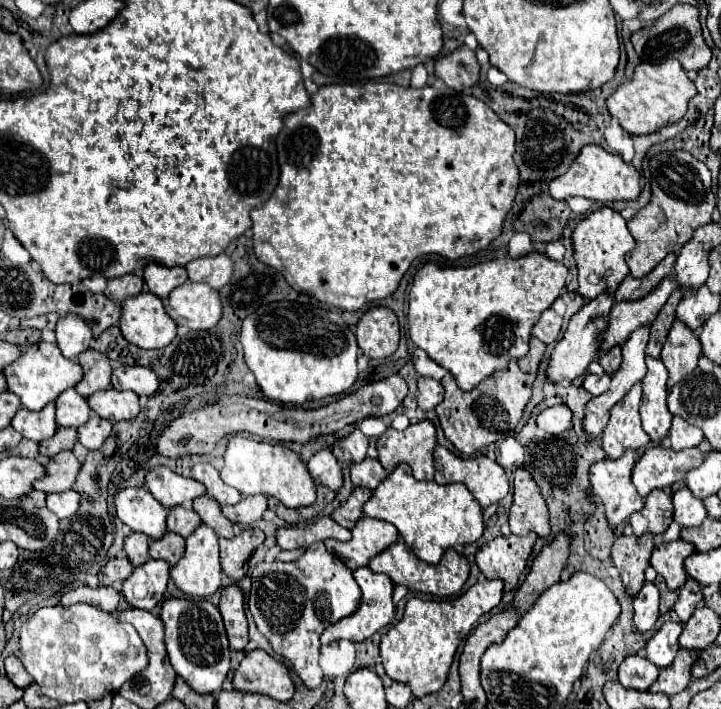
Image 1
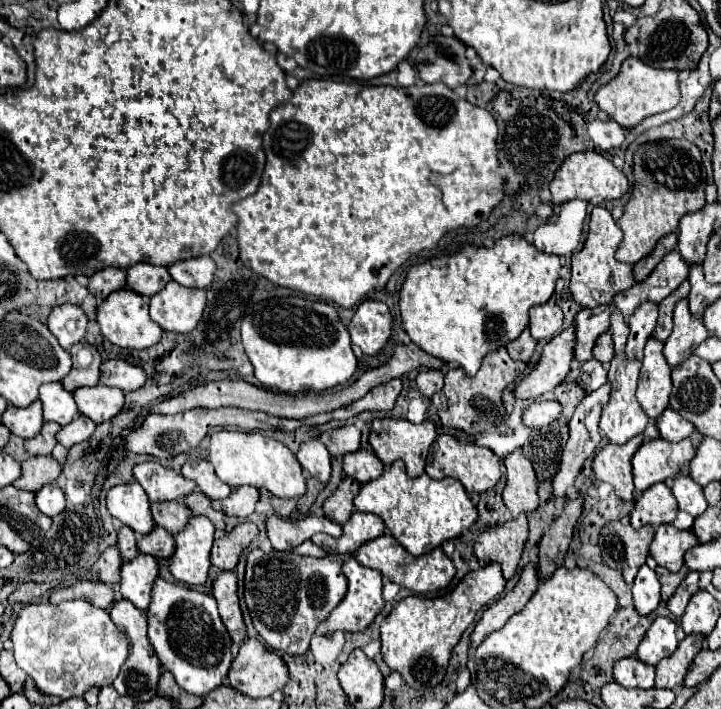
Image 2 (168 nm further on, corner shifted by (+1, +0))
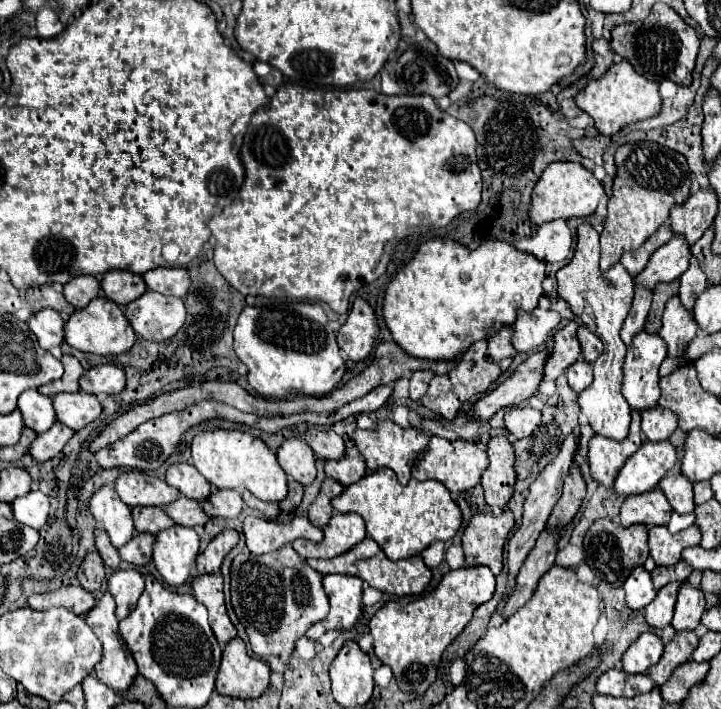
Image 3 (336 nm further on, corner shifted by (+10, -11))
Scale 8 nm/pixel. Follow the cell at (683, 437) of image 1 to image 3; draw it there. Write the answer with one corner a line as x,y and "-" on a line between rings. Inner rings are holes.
653,407
645,413
641,413
641,419
643,419
641,429
643,429
645,437
655,443
667,441
673,435
673,431
679,427
675,415
671,411
665,411
663,407

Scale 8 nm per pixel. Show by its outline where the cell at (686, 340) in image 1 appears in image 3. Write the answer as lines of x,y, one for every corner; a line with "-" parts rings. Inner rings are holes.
679,297
669,299
663,313
663,327
659,331
661,339
667,343
669,357
683,357
687,345
695,337
697,323
689,311
681,305

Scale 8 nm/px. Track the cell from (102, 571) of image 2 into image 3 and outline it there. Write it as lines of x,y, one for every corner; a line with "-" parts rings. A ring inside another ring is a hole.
91,549
77,571
77,581
83,589
97,593
105,581
105,565
95,549

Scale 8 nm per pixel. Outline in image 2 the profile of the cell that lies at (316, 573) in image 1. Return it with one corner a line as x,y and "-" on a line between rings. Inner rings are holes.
260,548
248,554
246,562
246,578
244,578
244,598
258,634
266,640
266,644
278,652
286,654
306,654
310,648
310,638
318,624
330,616
330,612
338,606
338,602
346,594
346,576
342,574
342,558
340,556
326,556
326,558
312,558
312,556
298,556
294,552
278,552
272,550
270,554
262,552

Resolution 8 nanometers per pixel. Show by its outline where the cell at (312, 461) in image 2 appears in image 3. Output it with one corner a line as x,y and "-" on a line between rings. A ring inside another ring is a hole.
301,437
287,439
277,451
277,459
279,459
279,465
283,467
283,471
287,475
291,475
297,483
311,485
315,481
315,477
317,477
315,455

